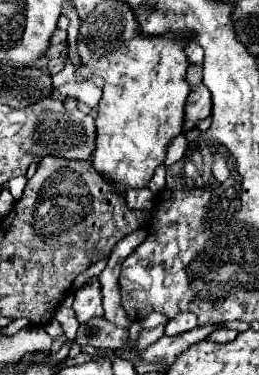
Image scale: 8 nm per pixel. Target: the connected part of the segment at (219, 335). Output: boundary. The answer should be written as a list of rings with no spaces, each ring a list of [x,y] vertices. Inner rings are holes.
[[[220,329],[220,331],[214,331],[208,341],[214,341],[214,343],[230,343],[234,341],[238,335],[238,331],[232,331],[232,329]]]

